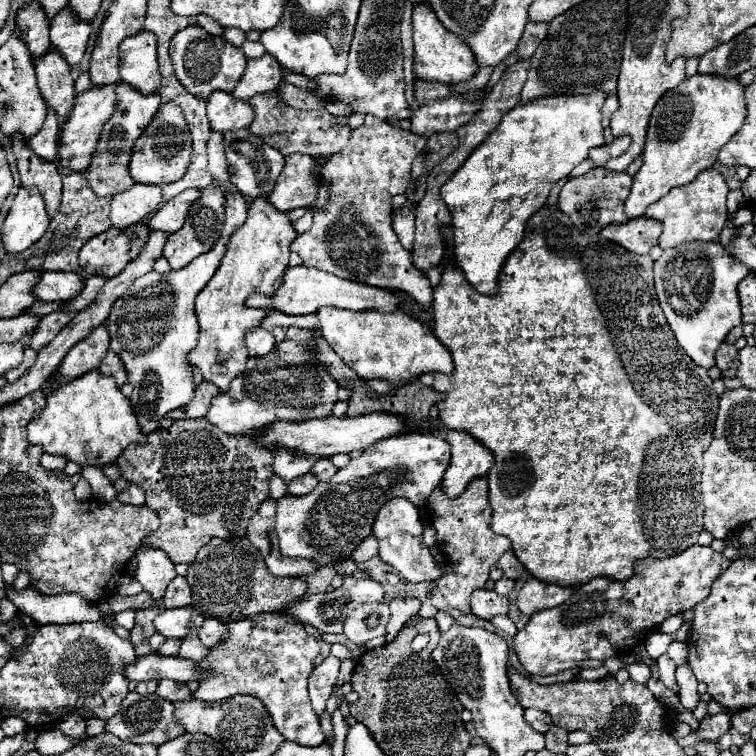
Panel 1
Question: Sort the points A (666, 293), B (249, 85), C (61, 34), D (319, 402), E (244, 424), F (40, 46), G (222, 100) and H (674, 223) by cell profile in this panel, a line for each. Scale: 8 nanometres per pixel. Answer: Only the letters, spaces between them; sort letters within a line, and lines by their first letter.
A
B
C
D E
F
G
H

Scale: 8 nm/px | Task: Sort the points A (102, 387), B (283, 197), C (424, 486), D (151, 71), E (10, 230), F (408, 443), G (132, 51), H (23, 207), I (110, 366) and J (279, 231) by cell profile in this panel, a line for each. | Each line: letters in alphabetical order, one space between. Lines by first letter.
A
B
C F
D G
E H
I
J

